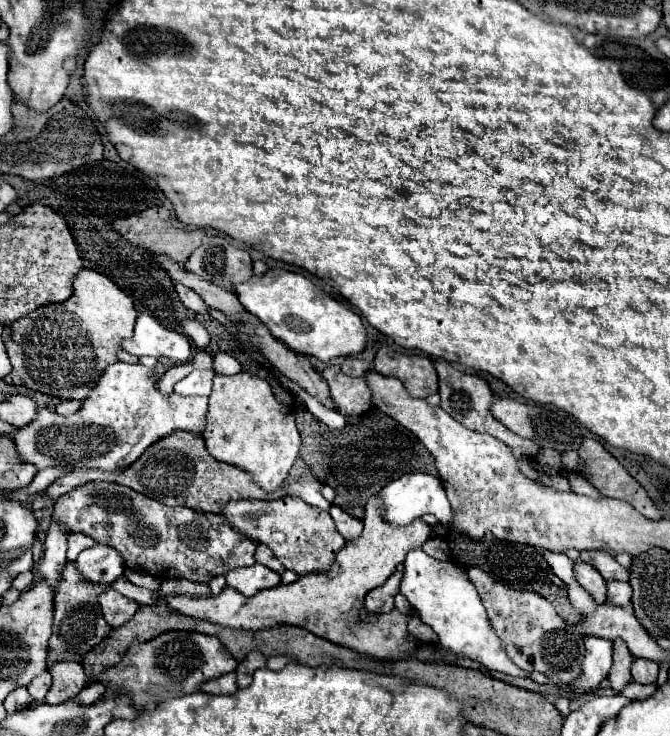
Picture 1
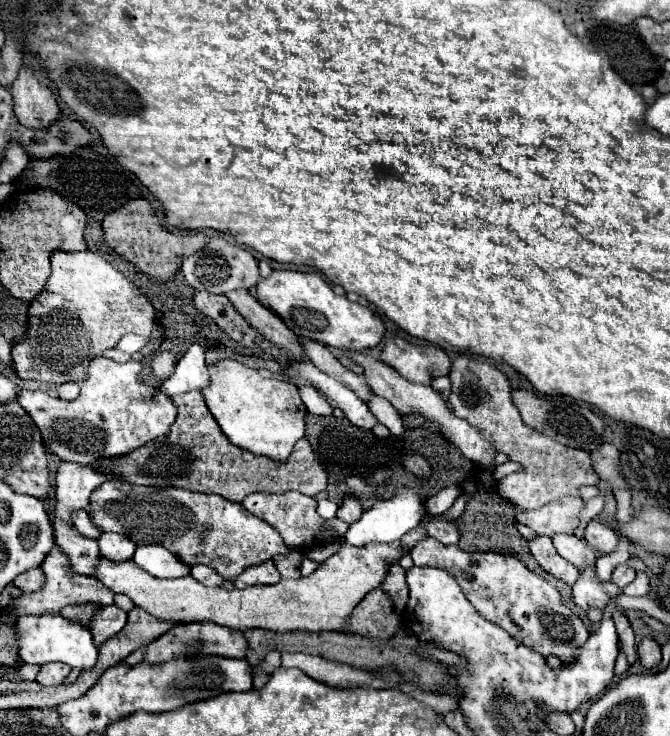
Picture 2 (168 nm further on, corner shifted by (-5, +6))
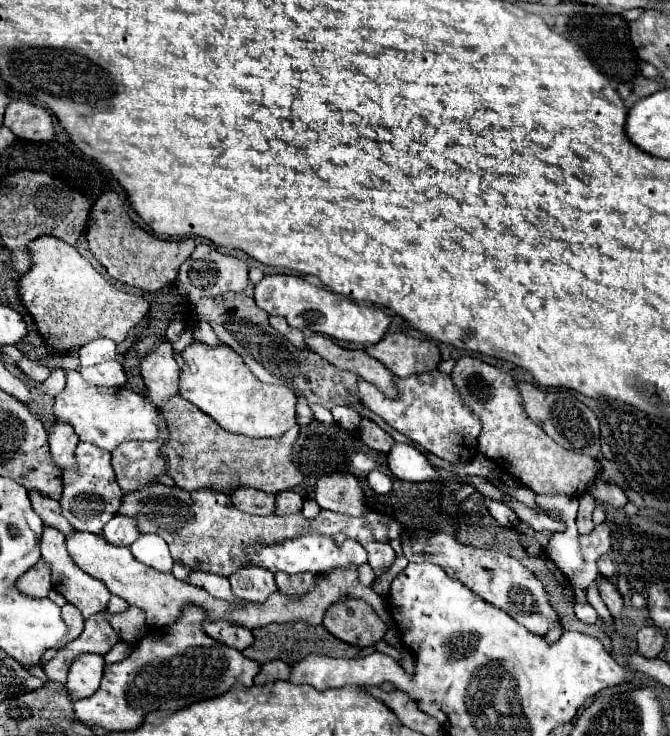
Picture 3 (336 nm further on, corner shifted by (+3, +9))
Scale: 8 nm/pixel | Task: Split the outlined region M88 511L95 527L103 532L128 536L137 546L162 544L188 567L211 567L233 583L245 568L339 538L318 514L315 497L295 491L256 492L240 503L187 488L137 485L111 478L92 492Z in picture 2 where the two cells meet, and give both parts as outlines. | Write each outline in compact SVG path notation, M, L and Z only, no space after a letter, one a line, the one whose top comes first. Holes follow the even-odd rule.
M111 478L92 492L88 511L95 527L103 532L128 536L137 546L162 544L188 567L211 567L233 583L245 568L291 552L304 552L286 545L275 528L248 512L240 502L187 488L137 485Z
M256 492L246 497L241 504L248 512L255 514L264 522L270 524L272 528L275 528L282 535L282 539L286 541L286 545L290 547L300 547L306 551L312 549L313 546L332 543L339 538L333 531L329 531L324 518L318 514L315 497L306 496L301 492Z

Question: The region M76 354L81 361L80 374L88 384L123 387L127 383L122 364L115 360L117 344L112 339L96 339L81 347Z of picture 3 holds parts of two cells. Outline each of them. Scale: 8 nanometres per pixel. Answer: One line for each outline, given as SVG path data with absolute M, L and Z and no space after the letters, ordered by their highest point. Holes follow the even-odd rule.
M99 338L81 347L78 352L81 367L94 366L96 364L115 360L117 356L117 344L109 338Z
M110 360L94 366L79 368L80 374L88 384L108 387L123 387L127 383L127 375L124 374L122 364L116 360Z

